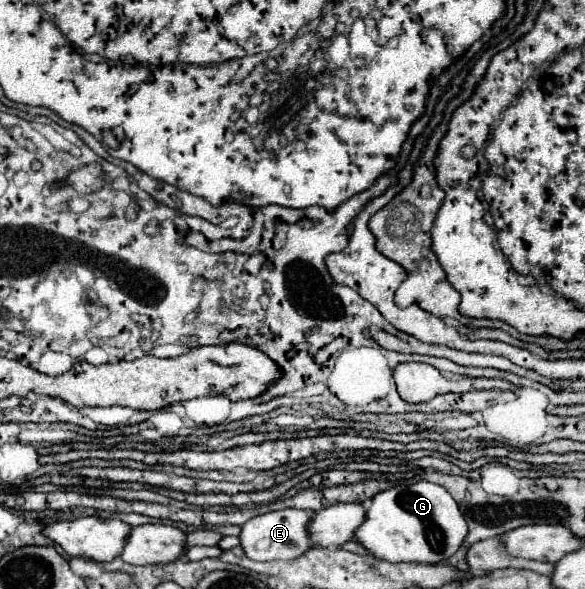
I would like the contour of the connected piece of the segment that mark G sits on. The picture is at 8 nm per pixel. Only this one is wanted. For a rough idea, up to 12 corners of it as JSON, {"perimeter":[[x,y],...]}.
{"perimeter":[[446,488],[378,492],[354,532],[386,562],[448,560],[468,534]]}

